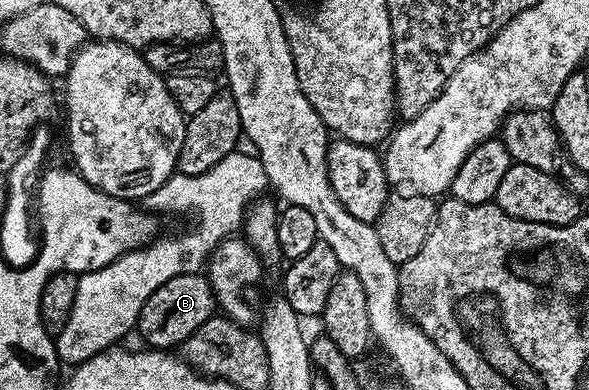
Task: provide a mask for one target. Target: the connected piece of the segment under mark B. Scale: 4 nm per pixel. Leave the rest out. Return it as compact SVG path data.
M202 273L173 276L173 280L161 284L161 288L145 300L145 308L141 308L139 313L137 334L148 342L144 342L148 347L167 352L182 347L186 338L193 336L193 332L197 332L205 320L212 318L216 310L215 293Z

